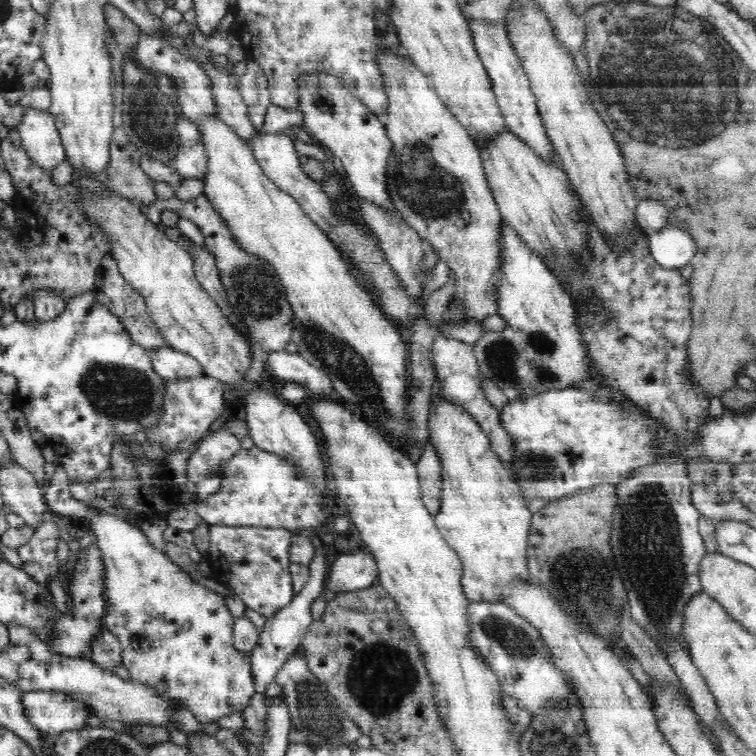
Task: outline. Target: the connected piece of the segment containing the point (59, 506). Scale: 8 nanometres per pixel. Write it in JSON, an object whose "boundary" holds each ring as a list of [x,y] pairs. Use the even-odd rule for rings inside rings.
{"boundary":[[[66,469],[58,470],[51,476],[50,484],[44,488],[44,501],[48,505],[49,512],[62,518],[75,516],[76,518],[92,519],[97,516],[97,510],[91,508],[84,501],[72,497],[68,486],[71,482],[66,474]]]}

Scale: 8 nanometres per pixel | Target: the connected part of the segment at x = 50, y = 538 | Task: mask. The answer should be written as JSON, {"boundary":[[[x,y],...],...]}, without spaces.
{"boundary":[[[46,520],[35,530],[27,544],[17,548],[23,562],[21,568],[46,588],[49,588],[49,580],[58,572],[56,541],[59,532],[56,524]]]}

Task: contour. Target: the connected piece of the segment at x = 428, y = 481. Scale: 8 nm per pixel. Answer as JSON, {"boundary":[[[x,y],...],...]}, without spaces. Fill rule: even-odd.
{"boundary":[[[428,443],[422,452],[422,458],[415,462],[419,478],[419,489],[425,508],[436,516],[441,505],[442,463],[440,463],[434,446]]]}

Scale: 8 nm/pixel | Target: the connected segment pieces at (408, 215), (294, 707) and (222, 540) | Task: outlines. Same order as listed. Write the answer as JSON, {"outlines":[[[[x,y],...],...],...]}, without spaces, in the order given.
{"outlines":[[[[393,48],[391,51],[385,50],[384,53],[378,54],[378,67],[380,67],[380,75],[384,77],[384,89],[386,89],[386,95],[388,95],[388,114],[385,115],[386,122],[384,122],[384,129],[388,133],[388,139],[392,141],[392,152],[388,156],[388,164],[386,164],[387,174],[387,188],[390,193],[390,199],[394,203],[394,210],[398,216],[402,217],[404,221],[408,223],[416,233],[423,239],[428,241],[429,247],[434,247],[440,255],[440,259],[445,261],[449,266],[451,272],[455,276],[455,294],[454,296],[460,299],[460,303],[464,305],[464,311],[466,311],[466,322],[469,326],[473,326],[474,322],[484,320],[488,316],[494,314],[498,315],[498,301],[496,301],[496,282],[498,282],[498,272],[500,272],[500,266],[502,266],[502,249],[500,249],[500,230],[502,230],[502,221],[498,205],[496,204],[493,192],[490,190],[489,183],[487,182],[482,168],[482,159],[480,158],[479,147],[468,136],[466,129],[460,124],[460,121],[450,112],[449,108],[442,102],[442,99],[438,96],[438,93],[432,90],[430,79],[419,69],[414,66],[409,57],[406,55],[402,48]]],[[[296,651],[296,654],[286,660],[284,666],[274,675],[273,681],[282,687],[290,711],[291,726],[306,736],[304,743],[313,750],[322,744],[350,746],[362,736],[361,728],[342,710],[321,680],[314,676],[300,652]]],[[[209,526],[209,548],[205,555],[210,568],[216,568],[216,572],[221,574],[217,580],[226,588],[232,590],[232,594],[238,595],[242,602],[256,612],[273,617],[283,606],[290,604],[295,597],[293,582],[289,569],[291,560],[289,559],[289,548],[291,543],[290,531],[284,528],[261,528],[260,526]]]]}

